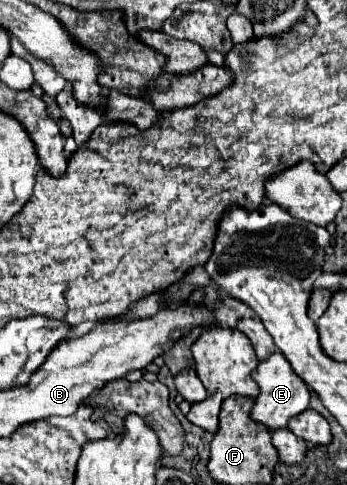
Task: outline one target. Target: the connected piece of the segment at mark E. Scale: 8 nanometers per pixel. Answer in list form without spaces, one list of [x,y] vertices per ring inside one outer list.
[[[272,354],[272,358],[268,358],[268,362],[260,362],[256,372],[252,374],[254,382],[260,386],[260,394],[256,396],[256,402],[250,410],[252,420],[266,426],[270,432],[286,428],[288,420],[300,412],[304,412],[310,404],[310,390],[308,386],[294,374],[294,370],[290,370],[290,362],[280,354]]]

